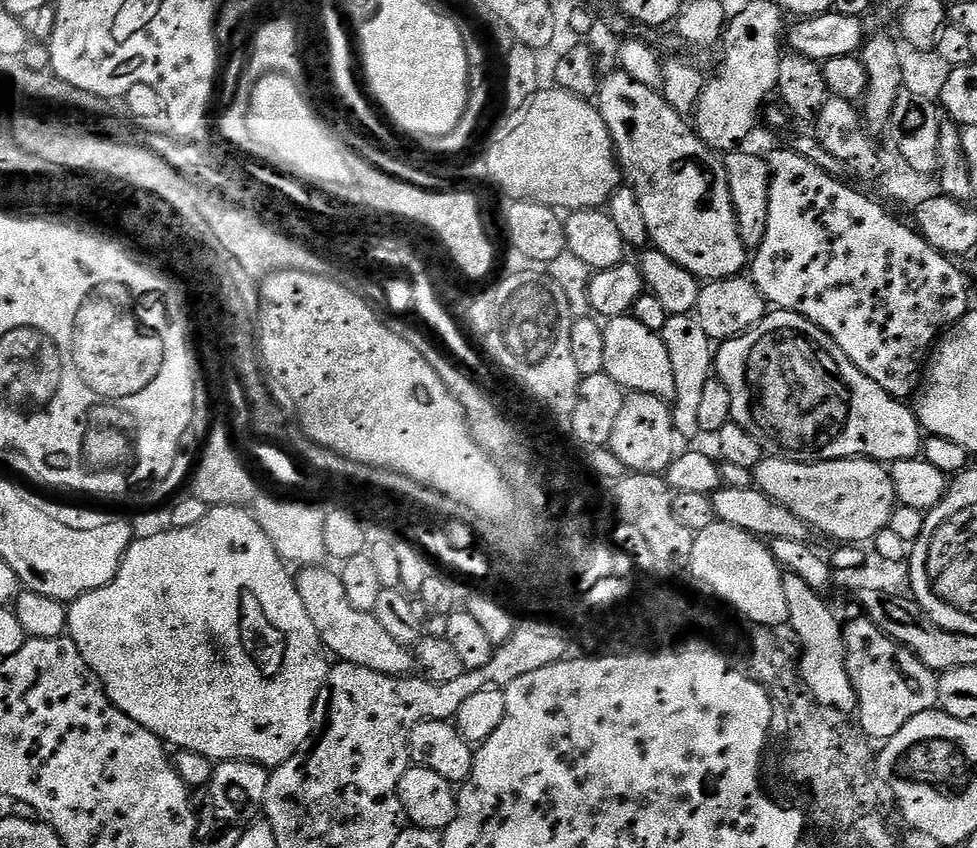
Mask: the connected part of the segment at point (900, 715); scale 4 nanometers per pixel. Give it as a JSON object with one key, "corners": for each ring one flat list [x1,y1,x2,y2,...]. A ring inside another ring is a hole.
{"corners":[[859,619,850,621,844,628,844,661,856,695,859,731,869,741,883,742,894,738,910,718,931,712,939,705,940,681,937,673,926,667,909,648,903,648,894,638,880,632,871,620],[888,663,897,663,908,677,903,680,898,669,888,669]]}

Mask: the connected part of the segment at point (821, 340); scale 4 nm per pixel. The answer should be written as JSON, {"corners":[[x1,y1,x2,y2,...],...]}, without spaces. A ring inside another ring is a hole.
{"corners":[[769,311,748,332,743,332,741,336,735,336,732,340,723,341,714,352,714,372,729,391,731,423,742,426,742,430,746,430,746,434,750,434,750,438,754,438,754,442,758,442,760,449,768,456,782,456,785,460,801,462,850,460,853,458,891,462,893,460,915,460,921,455,922,429,915,411,905,401,895,400,890,394,886,394,886,390,882,390,882,386,878,386,878,382,874,382,866,374,862,374,862,370,858,370,858,366,854,366,854,362,850,362,850,358,846,358,844,351,834,342,834,338,830,338,817,324,796,312],[832,396,844,396,844,421,834,425,833,428]]}

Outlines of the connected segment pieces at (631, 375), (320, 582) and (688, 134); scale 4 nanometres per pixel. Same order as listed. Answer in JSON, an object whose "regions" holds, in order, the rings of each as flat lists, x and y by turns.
{"regions":[[[632,315,619,316,604,324,606,338,606,362,604,371,629,393,641,392,671,402,676,397,674,390,674,366,670,366,670,354,666,354,664,339,660,333,646,330,642,322]],[[301,567,300,576,298,572,295,581,302,606,306,606,306,614,310,614,310,622,314,622,314,630,318,630,325,649,337,661,345,664,357,664,387,676,409,675,414,668,413,653,405,645,394,642,394,638,382,630,375,614,354,610,354,606,346,602,346,589,343,588,339,575,333,569,331,572,324,567]],[[619,70,608,72,605,76,603,73,599,77,594,100,608,127,623,175,632,179,630,187,636,193,638,206,642,206,651,247,678,262,678,266,694,274,701,282,729,280,732,276,741,275,749,267,750,249,744,245,742,238,738,238,738,224,723,159,708,148,706,142,702,142,693,125,684,121,687,119,676,112,670,102,666,102,664,95,655,88,642,86,642,82,634,82,630,74]]]}

